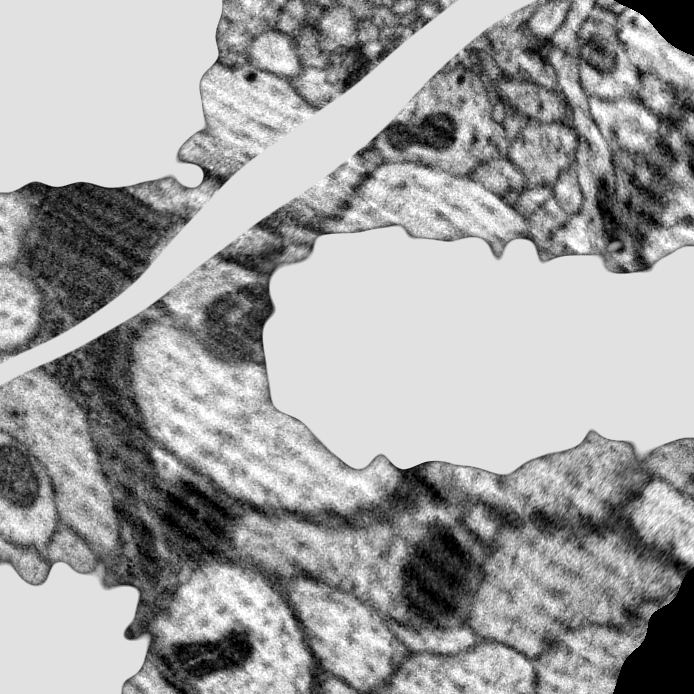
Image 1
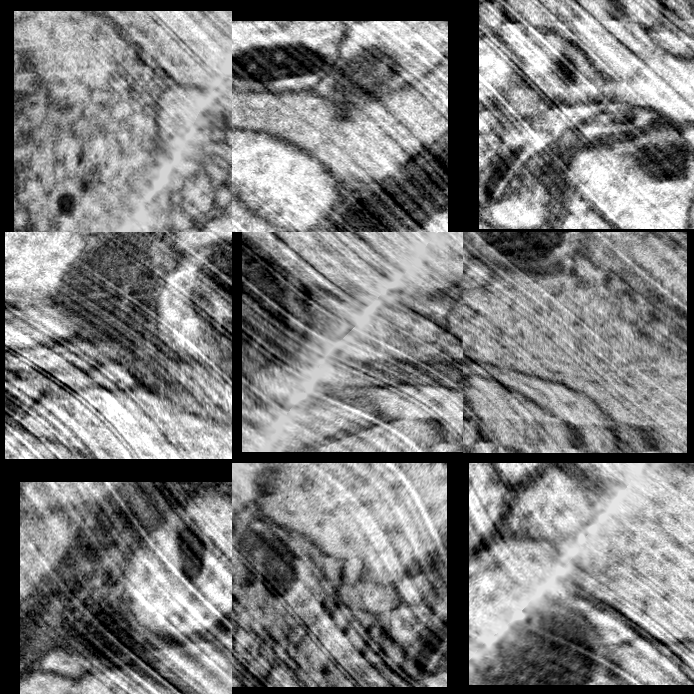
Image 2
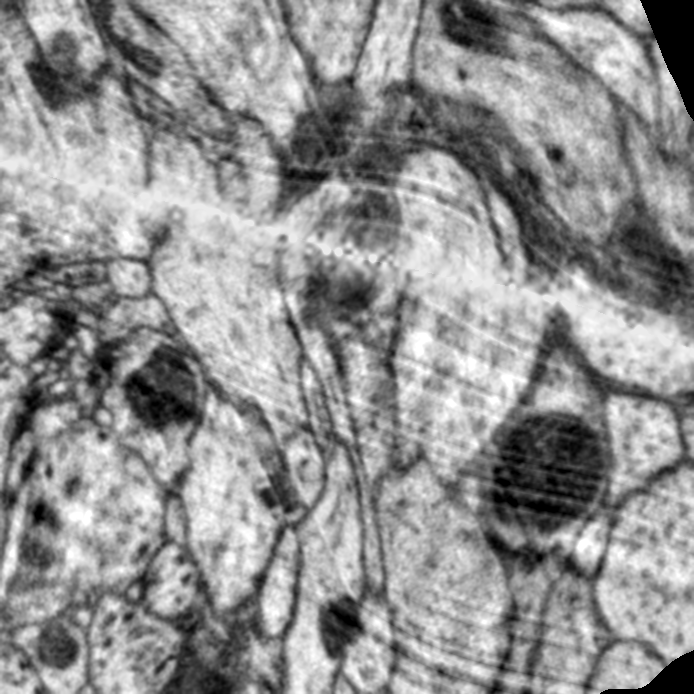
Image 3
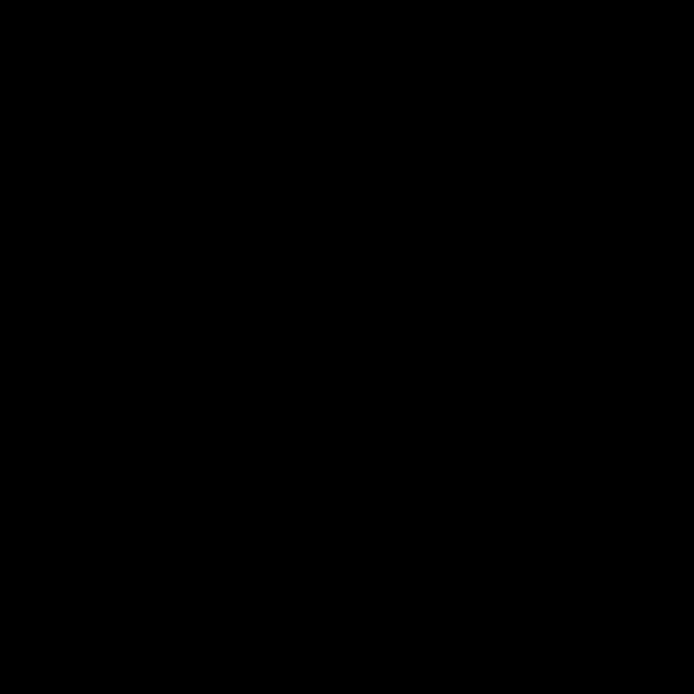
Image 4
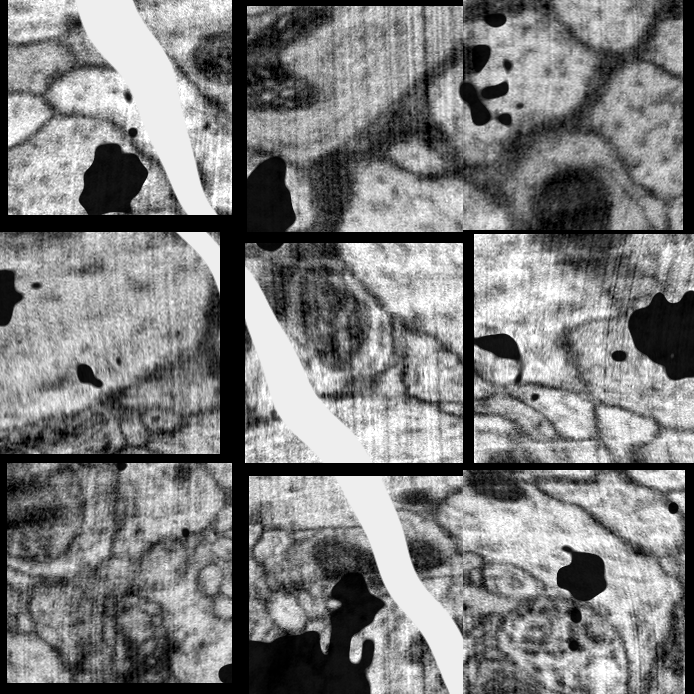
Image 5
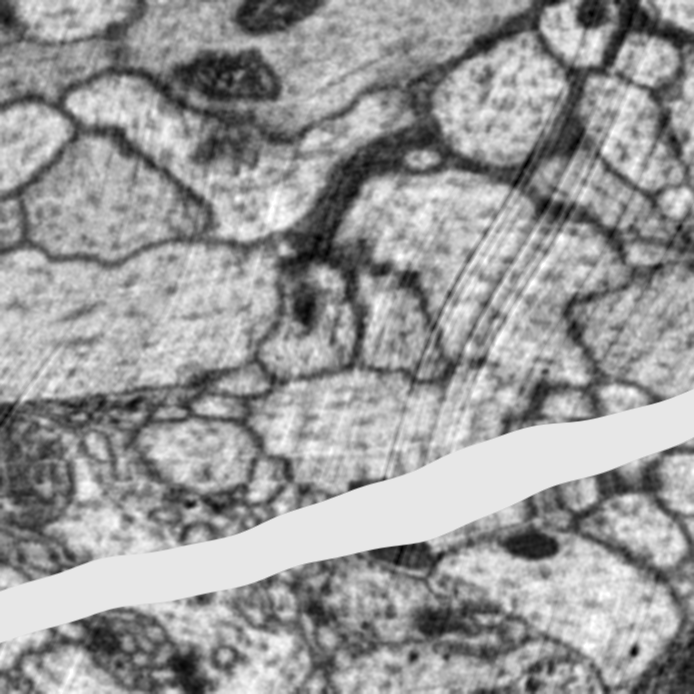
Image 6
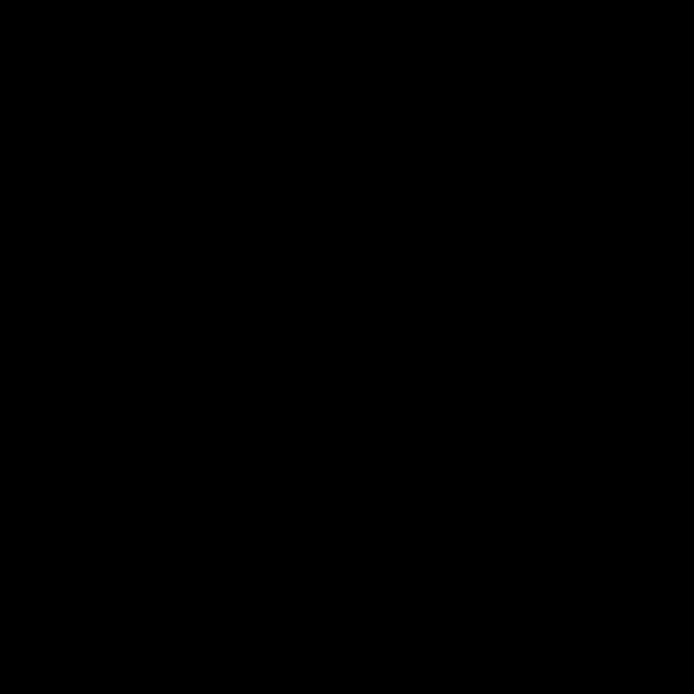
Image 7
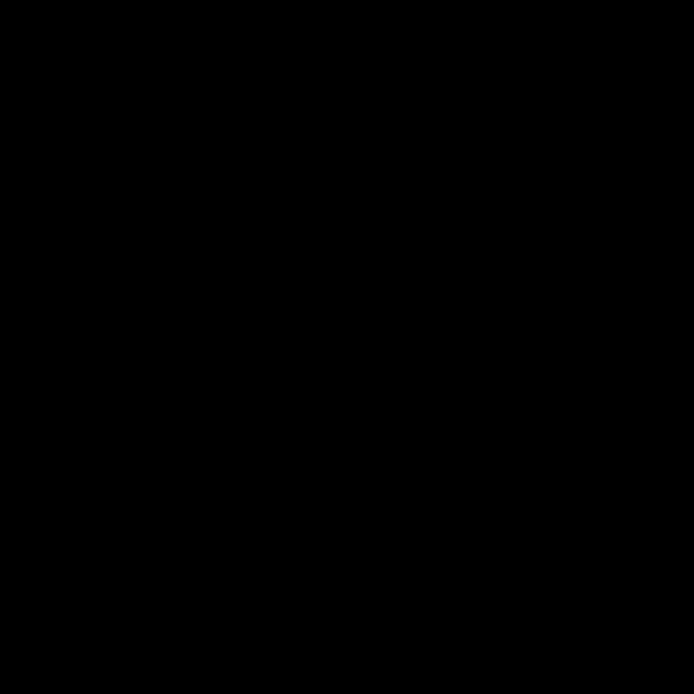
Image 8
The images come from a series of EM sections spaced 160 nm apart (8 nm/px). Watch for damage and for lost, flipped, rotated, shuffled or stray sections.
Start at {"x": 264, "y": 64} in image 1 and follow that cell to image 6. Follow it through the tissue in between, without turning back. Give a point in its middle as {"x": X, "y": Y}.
{"x": 271, "y": 475}

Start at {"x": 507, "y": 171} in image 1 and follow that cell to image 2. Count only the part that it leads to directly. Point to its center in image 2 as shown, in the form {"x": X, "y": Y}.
{"x": 384, "y": 601}

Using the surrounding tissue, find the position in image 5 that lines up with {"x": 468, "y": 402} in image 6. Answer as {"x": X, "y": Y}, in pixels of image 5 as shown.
{"x": 516, "y": 417}

